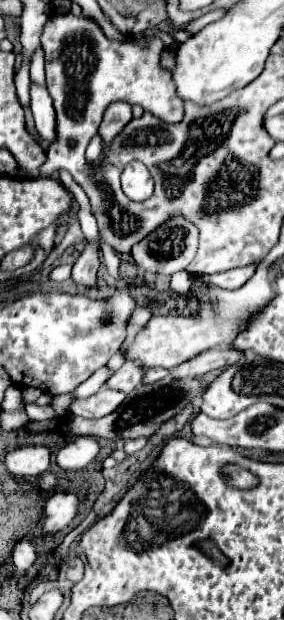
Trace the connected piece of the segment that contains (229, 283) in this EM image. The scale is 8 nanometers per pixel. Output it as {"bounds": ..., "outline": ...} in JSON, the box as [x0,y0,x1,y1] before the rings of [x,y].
{"bounds":[193,266,256,290],"outline":[[[248,266],[248,268],[236,268],[236,270],[228,270],[224,273],[193,276],[193,283],[200,280],[205,284],[213,284],[220,288],[234,290],[234,288],[240,288],[254,274],[254,270],[256,270],[256,266]]]}

